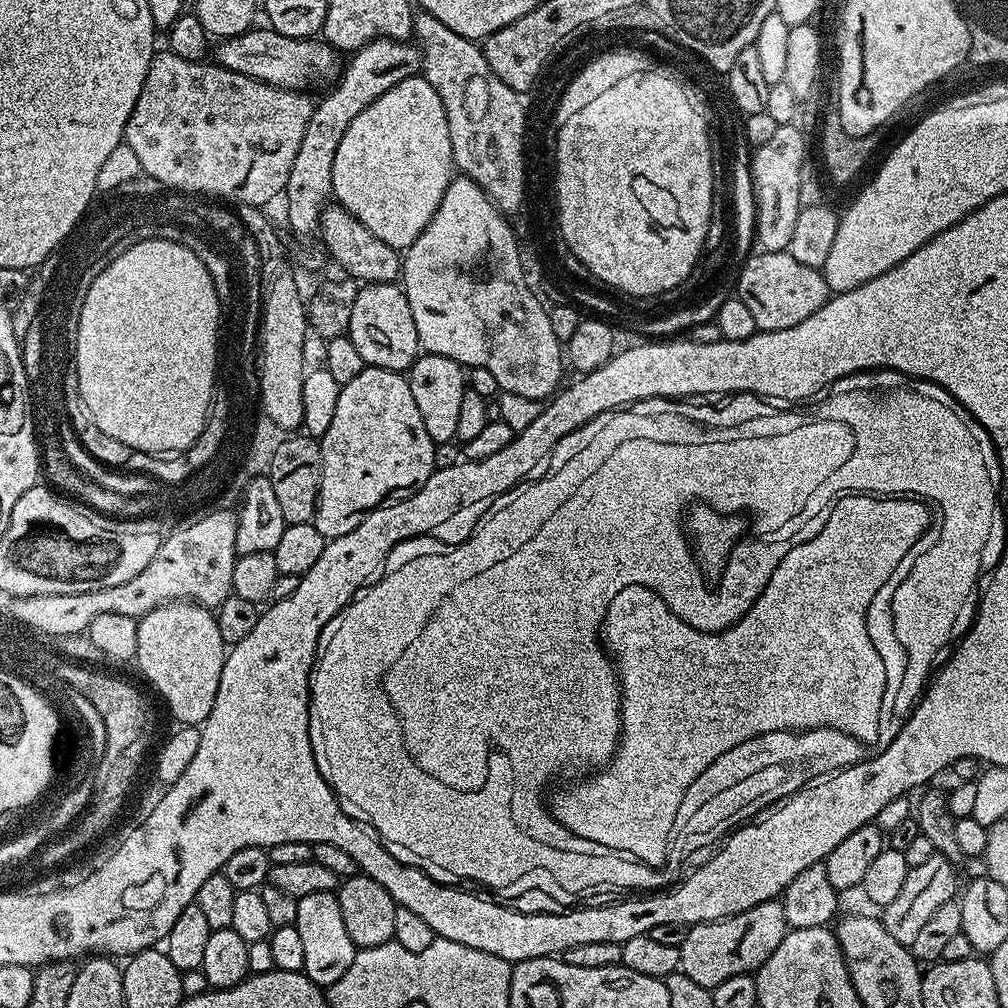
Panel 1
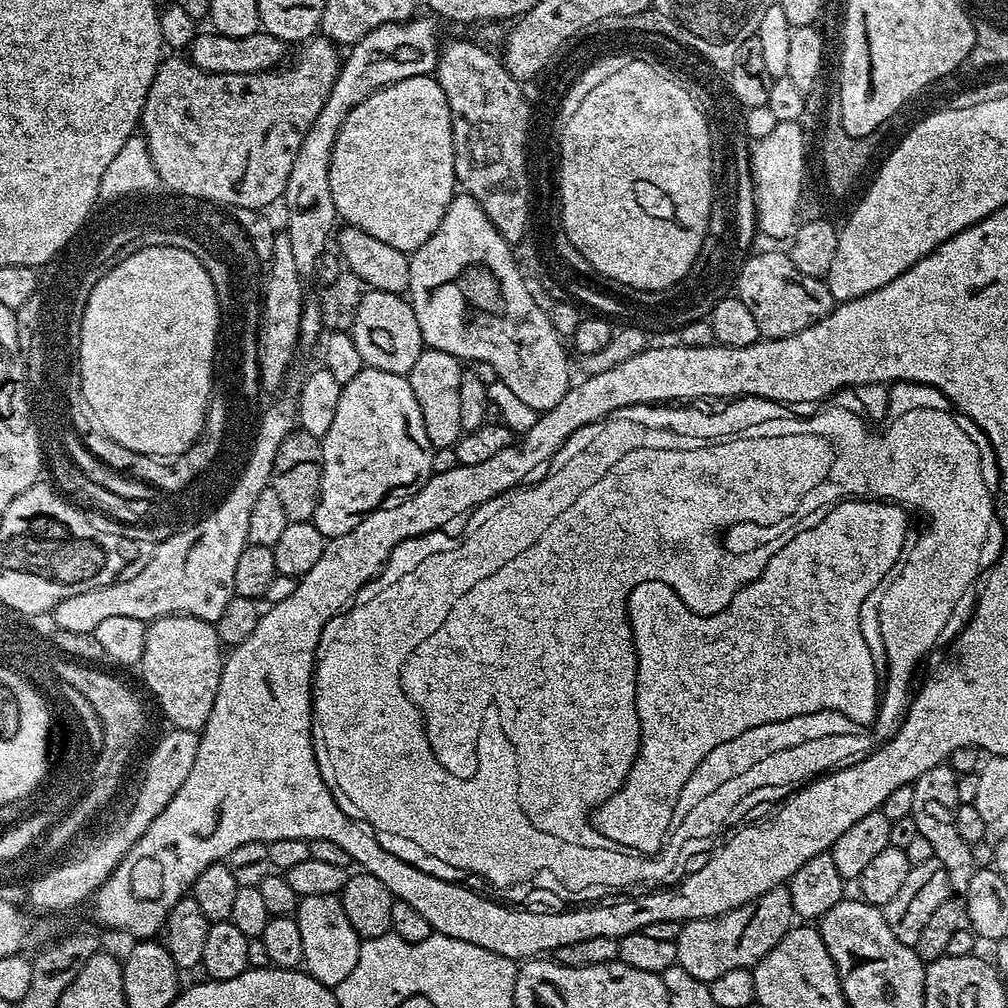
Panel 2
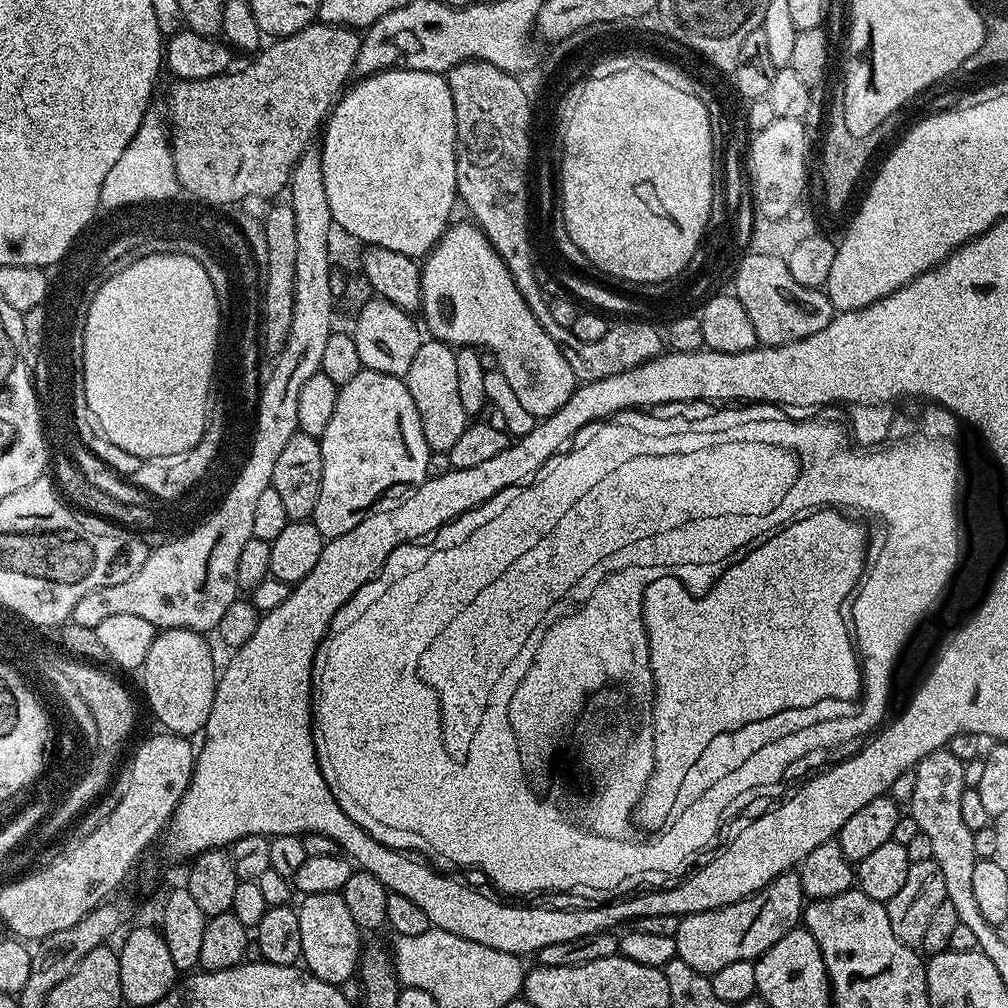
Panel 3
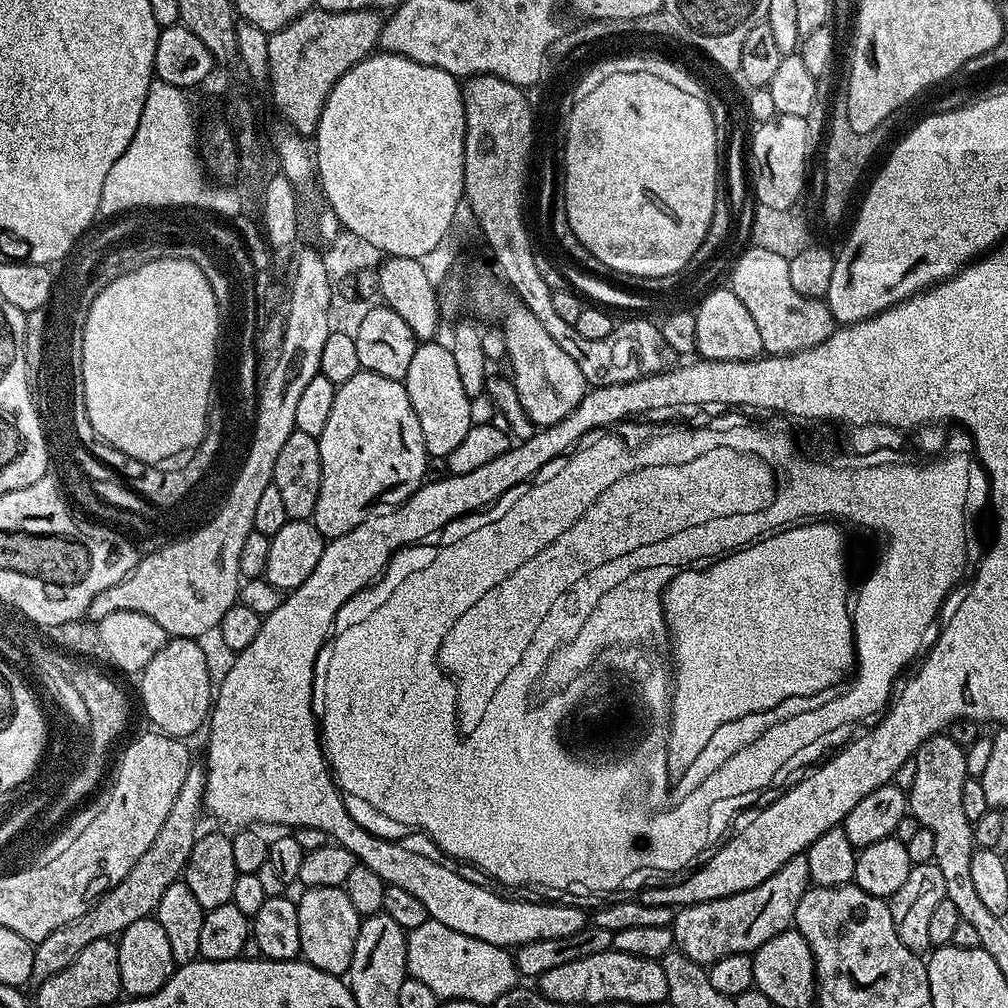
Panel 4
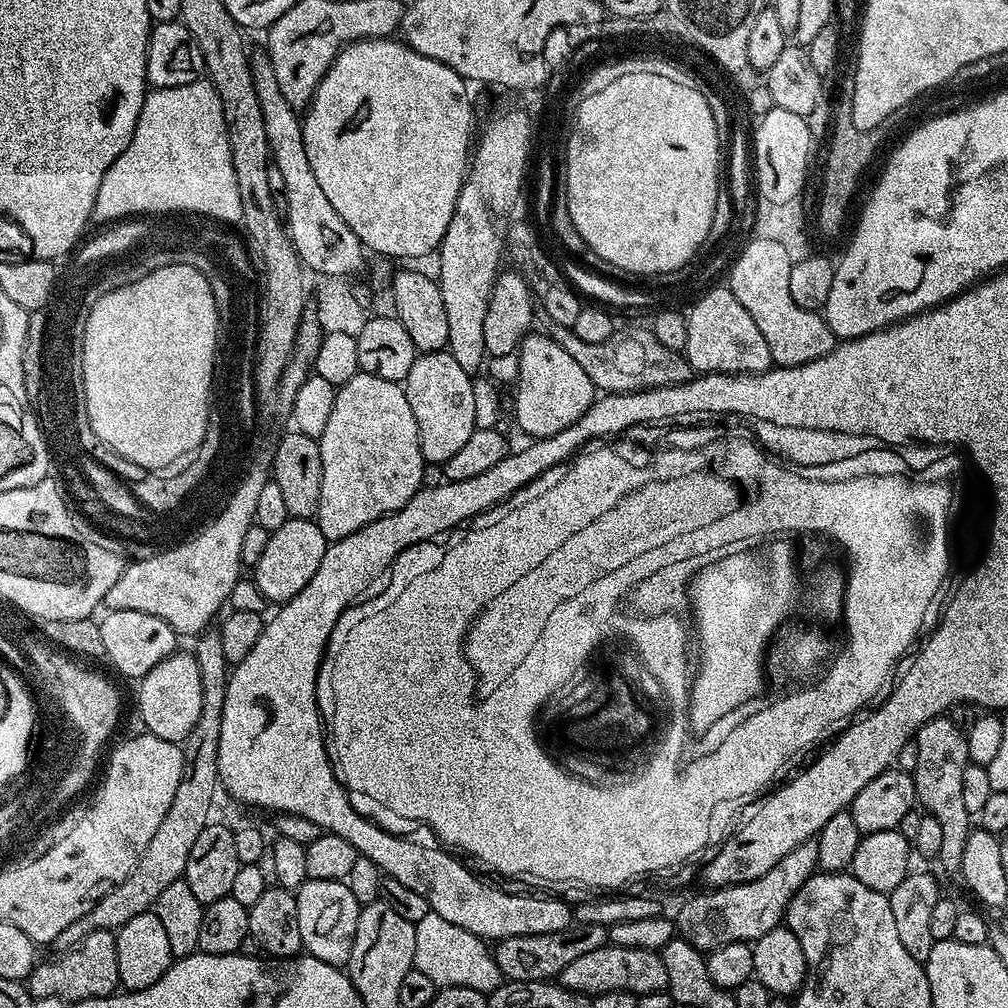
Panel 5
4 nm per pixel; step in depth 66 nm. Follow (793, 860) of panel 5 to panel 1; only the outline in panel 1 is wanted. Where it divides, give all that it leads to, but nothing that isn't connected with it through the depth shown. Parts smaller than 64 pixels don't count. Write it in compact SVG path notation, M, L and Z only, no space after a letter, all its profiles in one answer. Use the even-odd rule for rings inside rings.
M779 899L767 900L742 914L727 916L724 920L711 920L705 924L693 924L686 934L686 942L682 942L680 950L679 971L686 974L686 978L698 982L698 986L706 989L717 988L726 978L734 978L738 974L755 973L778 950L778 942L782 942L784 935L789 932L789 924L783 914L783 906Z

